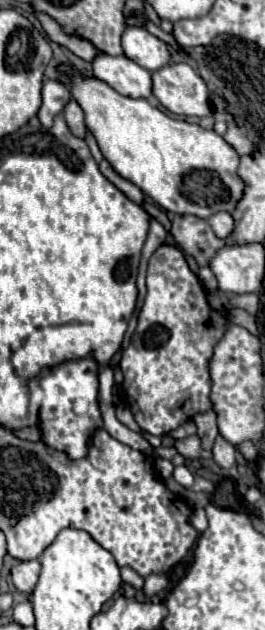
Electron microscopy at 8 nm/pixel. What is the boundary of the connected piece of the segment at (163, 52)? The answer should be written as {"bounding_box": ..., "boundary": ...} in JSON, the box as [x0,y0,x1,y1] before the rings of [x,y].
{"bounding_box":[122,27,170,71],"boundary":[[[126,27],[126,31],[122,33],[122,49],[128,59],[148,71],[156,71],[170,61],[166,43],[150,35],[142,27]]]}

